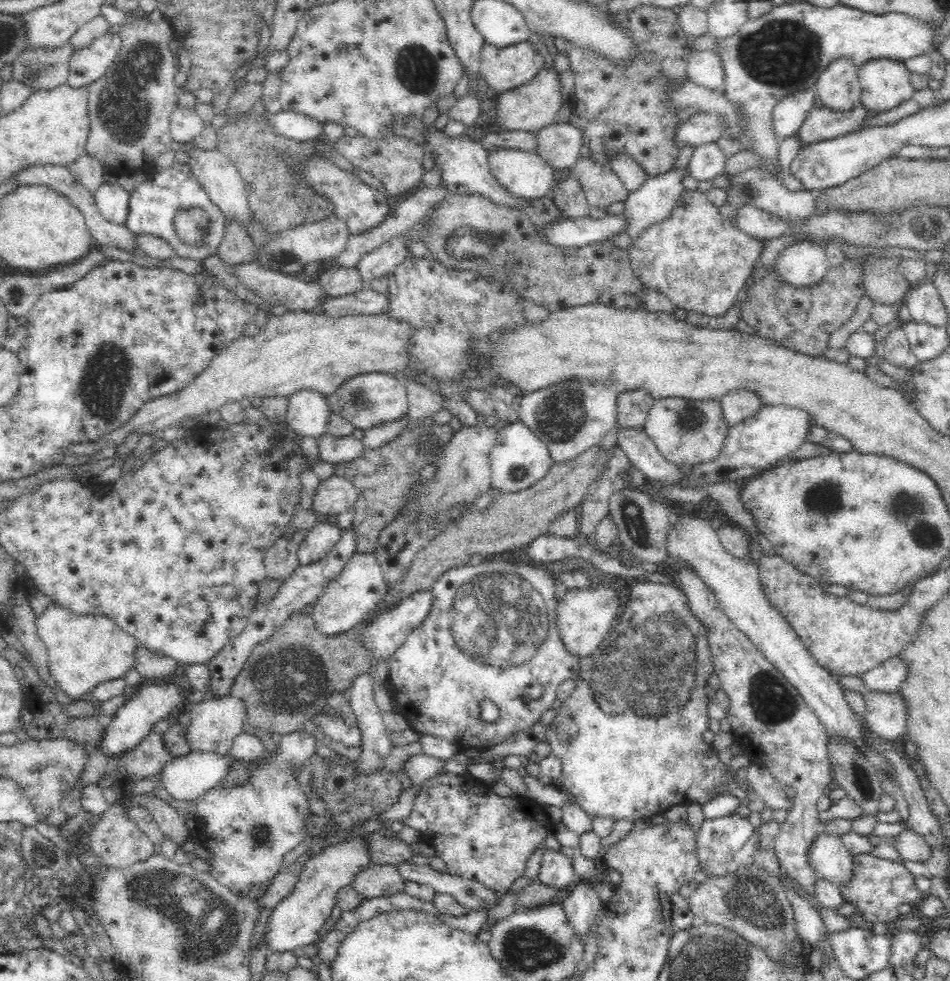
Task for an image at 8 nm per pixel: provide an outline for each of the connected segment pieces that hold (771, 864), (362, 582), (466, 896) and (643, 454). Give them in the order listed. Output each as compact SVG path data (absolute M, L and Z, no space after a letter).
M738 812L703 820L695 832L695 853L699 862L698 871L708 875L708 879L720 879L752 868L766 870L768 875L779 879L782 876L780 861L774 848L763 848L760 845L758 829L747 816L740 816Z
M355 552L346 566L329 583L326 591L312 606L314 612L311 618L316 629L324 637L332 637L358 627L367 617L377 610L377 607L388 596L387 585L384 582L379 562L375 553Z
M399 864L399 870L405 880L418 880L429 886L434 893L448 893L468 914L492 910L499 904L502 895L478 881L438 872L429 865L417 867L414 864Z
M622 428L618 434L617 445L624 449L633 462L633 468L642 472L647 480L662 479L677 486L680 483L683 486L685 483L681 469L660 454L654 441L644 429Z

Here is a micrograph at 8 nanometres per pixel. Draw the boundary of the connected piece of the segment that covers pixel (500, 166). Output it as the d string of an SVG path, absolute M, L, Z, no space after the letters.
M516 148L487 150L494 179L517 198L538 199L551 194L554 170L536 153Z

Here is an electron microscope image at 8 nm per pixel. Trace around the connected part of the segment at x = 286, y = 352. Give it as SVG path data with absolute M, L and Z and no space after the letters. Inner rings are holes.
M218 255L207 258L203 265L239 298L262 309L268 318L266 328L254 337L244 336L226 345L183 390L148 400L123 425L95 440L102 443L103 448L120 446L134 434L140 437L154 435L165 428L177 427L188 418L196 419L207 412L219 411L228 402L275 397L289 399L300 390L328 396L346 379L375 372L392 375L396 370L411 366L405 353L409 324L392 320L385 313L330 318L315 312L290 310L278 317L271 312L270 302L242 283L236 269L222 263Z

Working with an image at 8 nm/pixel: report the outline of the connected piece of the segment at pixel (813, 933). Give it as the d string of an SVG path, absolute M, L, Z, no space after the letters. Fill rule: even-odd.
M788 892L787 899L793 906L795 914L796 932L803 942L808 942L814 951L820 949L820 942L824 942L826 934L829 933L820 919L820 915L803 898L800 898L795 892Z

